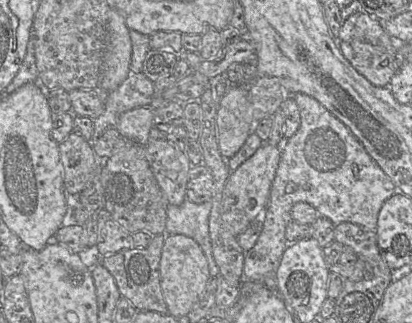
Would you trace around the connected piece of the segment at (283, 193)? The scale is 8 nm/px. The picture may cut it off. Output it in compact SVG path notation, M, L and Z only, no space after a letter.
M296 93L293 98L300 111L301 124L297 132L283 143L262 232L254 247L245 252L242 273L242 282L260 282L276 295L280 295L277 271L289 244L285 233L292 220L294 204L306 202L312 205L320 216L328 218L335 226L352 222L377 233L380 209L396 192L392 179L340 120L309 95Z

